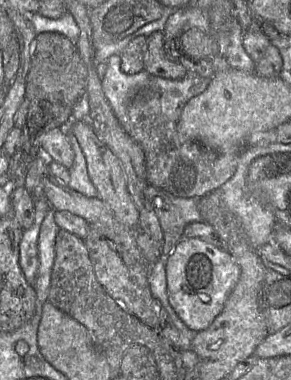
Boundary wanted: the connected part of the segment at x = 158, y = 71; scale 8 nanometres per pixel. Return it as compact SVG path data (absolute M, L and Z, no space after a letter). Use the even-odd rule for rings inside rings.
M156 31L147 37L144 69L148 74L173 80L183 78L187 70L182 64L174 61L165 52L163 32Z

